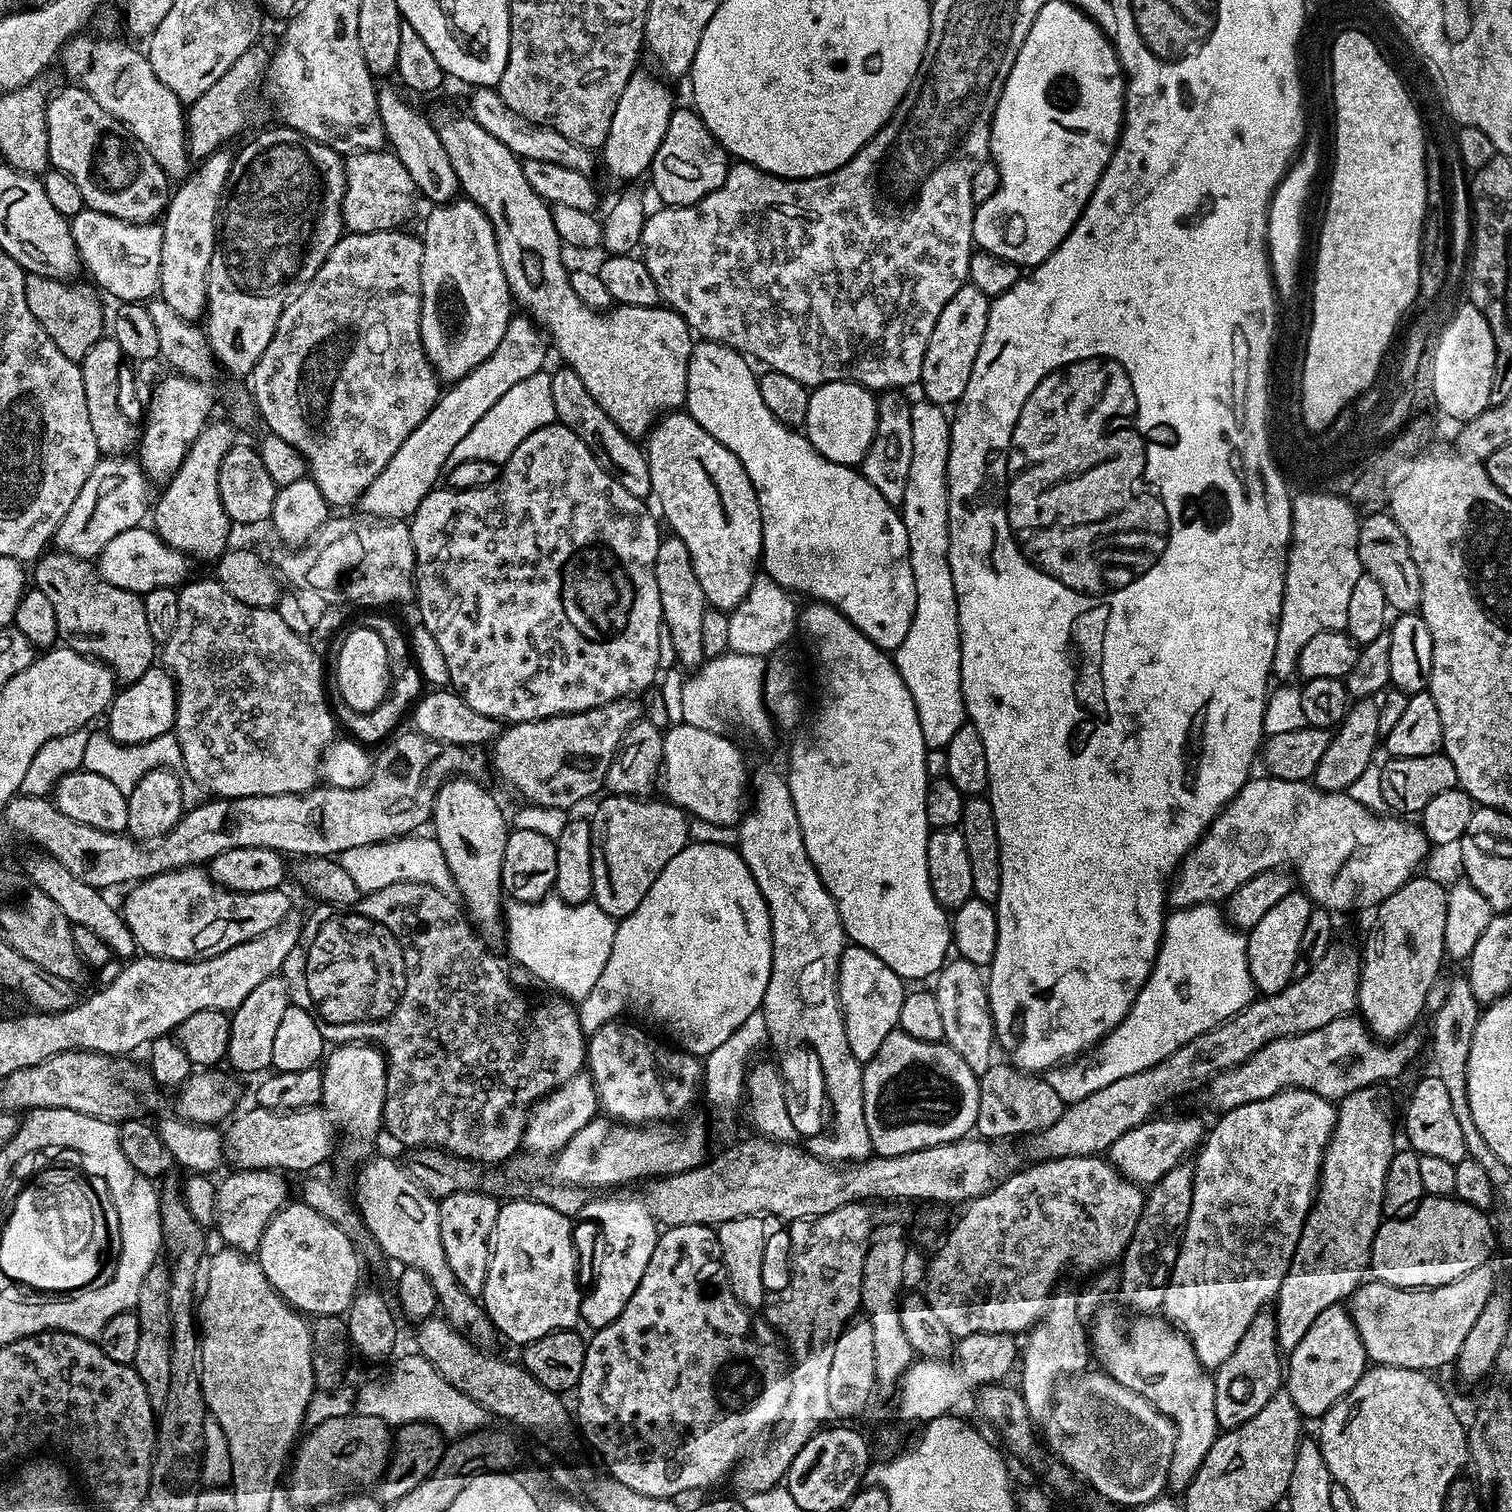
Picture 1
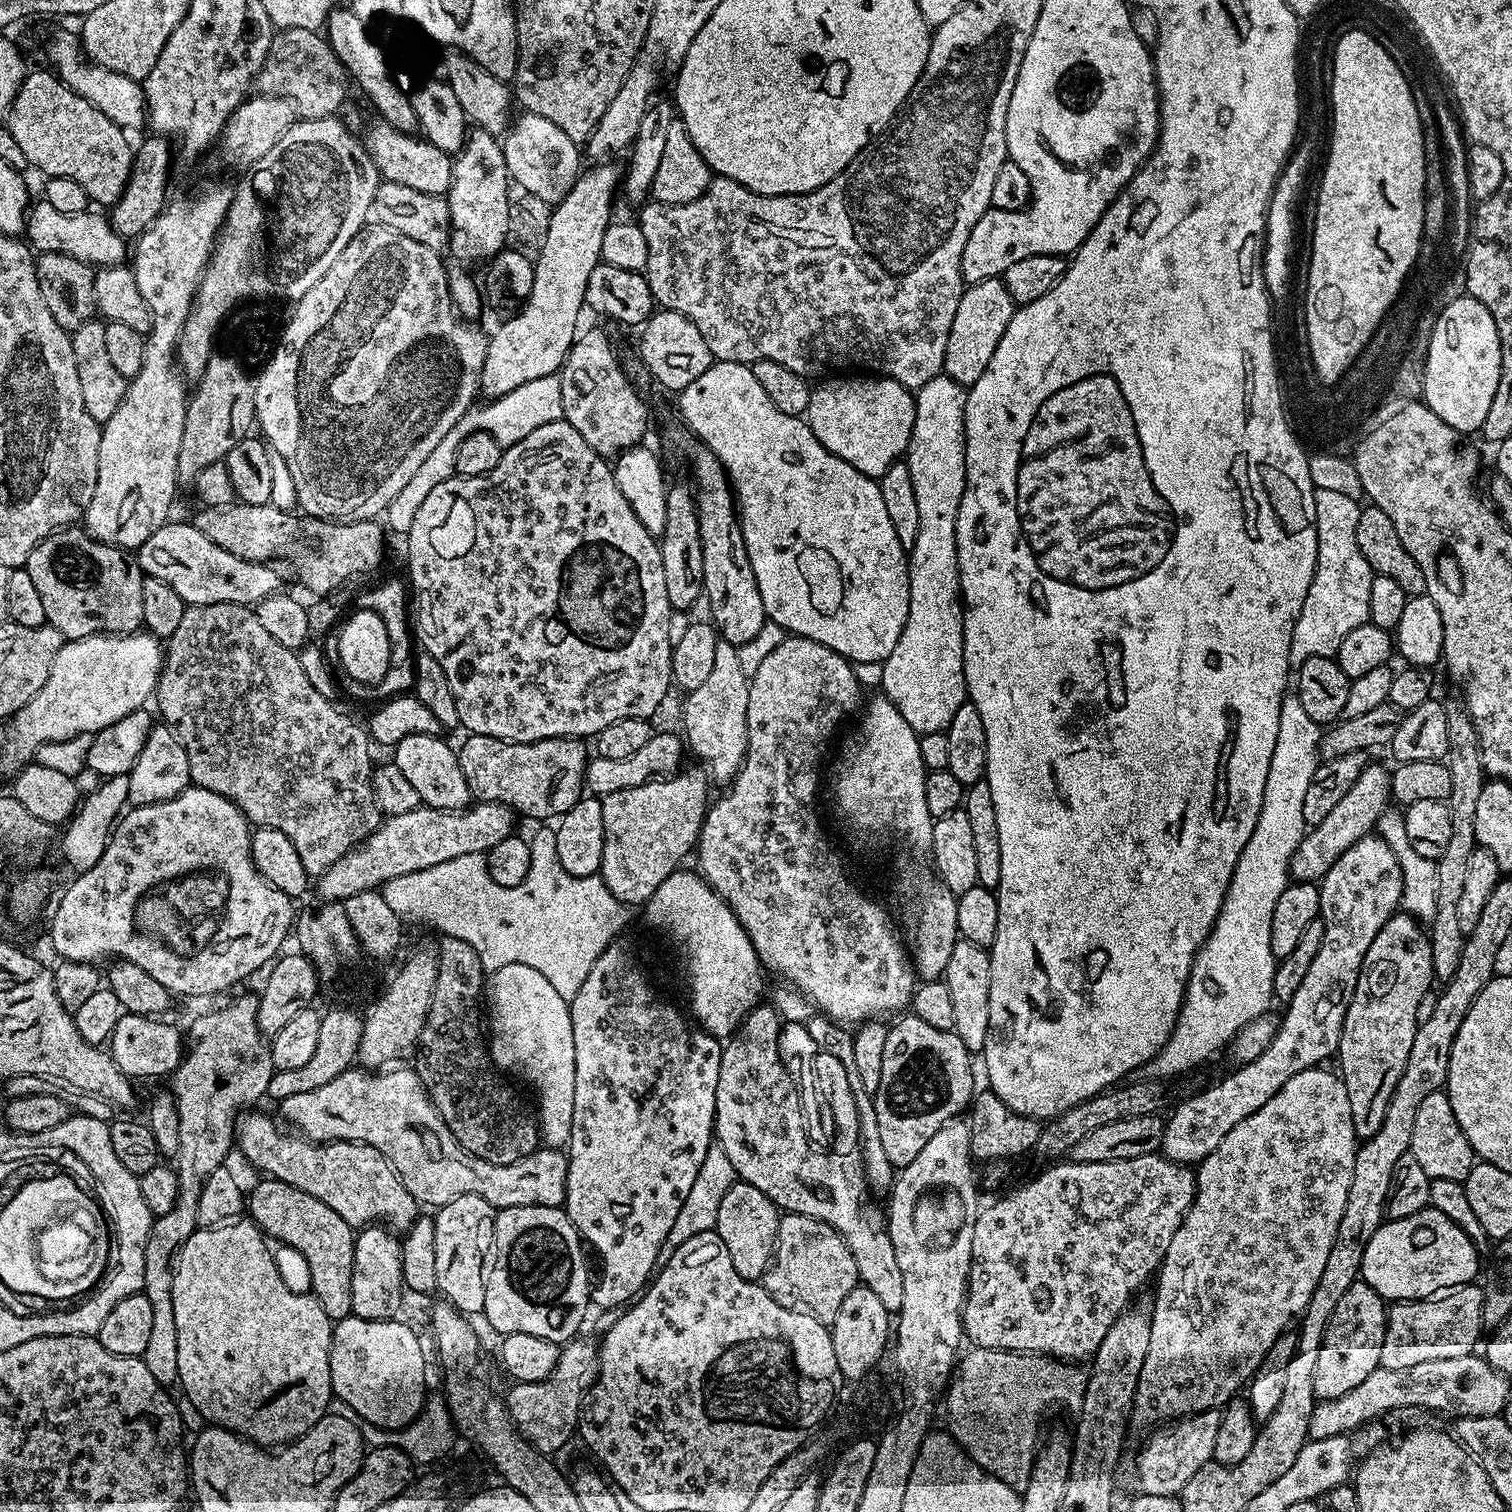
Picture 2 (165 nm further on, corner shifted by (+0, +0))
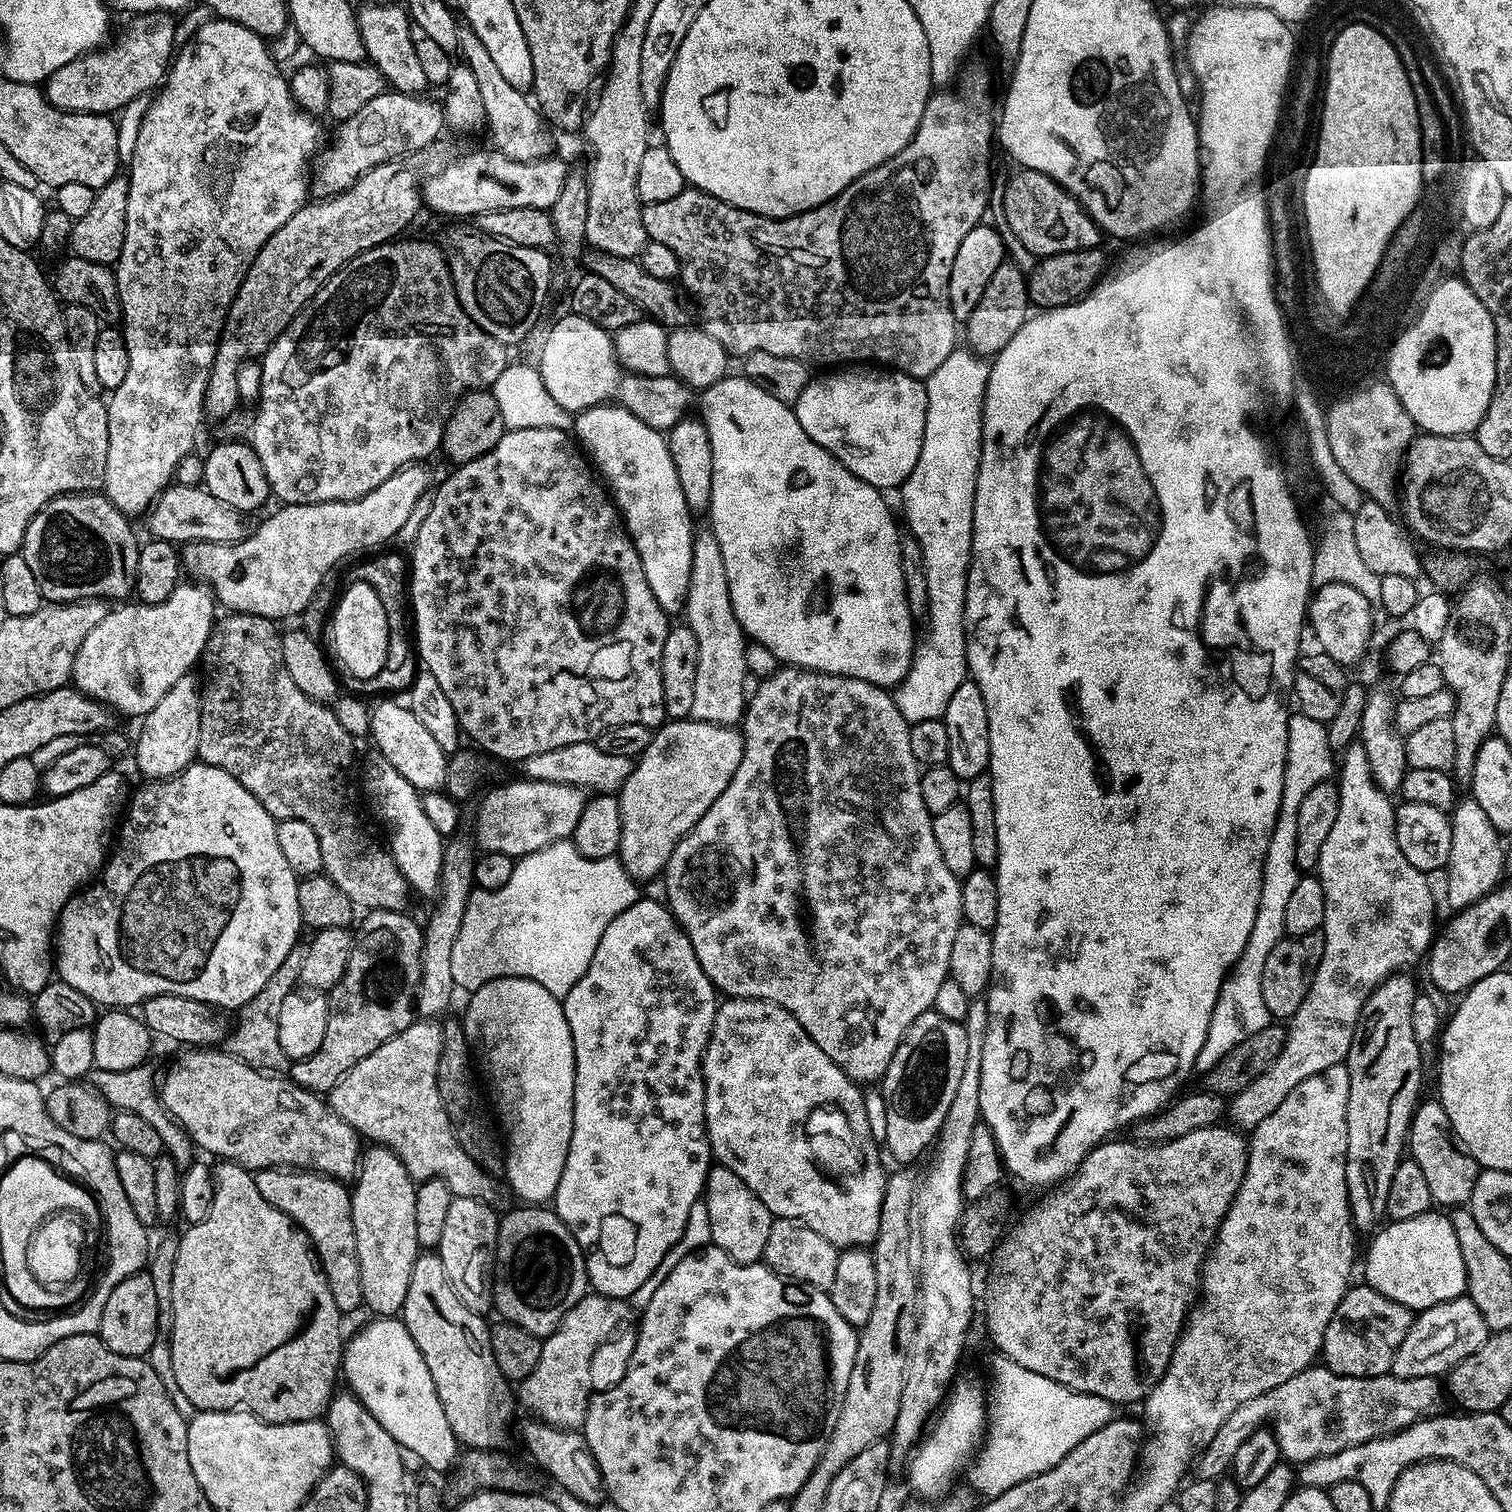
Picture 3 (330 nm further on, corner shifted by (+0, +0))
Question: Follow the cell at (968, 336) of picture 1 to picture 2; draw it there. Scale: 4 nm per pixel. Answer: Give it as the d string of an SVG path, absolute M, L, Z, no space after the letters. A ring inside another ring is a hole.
M993 278L967 285L958 302L954 323L950 325L950 338L946 338L943 375L965 386L978 382L982 370L990 366L990 358L994 358L994 350L998 350L998 342L1002 342L1002 334L1006 334L1006 326L1010 326L1010 318L1017 307L1003 279Z

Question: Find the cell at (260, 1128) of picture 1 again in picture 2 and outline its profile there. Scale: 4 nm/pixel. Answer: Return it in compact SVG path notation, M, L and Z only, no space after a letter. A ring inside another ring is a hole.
M353 1066L347 1072L338 1074L338 1078L326 1082L326 1086L318 1086L318 1090L305 1090L303 1094L294 1094L291 1098L279 1101L279 1115L284 1115L283 1119L299 1135L322 1144L331 1144L334 1140L351 1140L354 1144L374 1146L374 1150L378 1150L392 1163L392 1168L400 1175L406 1190L410 1190L420 1206L454 1202L454 1198L462 1194L478 1194L497 1210L514 1206L559 1208L563 1205L568 1181L568 1158L561 1149L541 1146L526 1158L518 1158L518 1162L509 1164L491 1164L470 1154L457 1142L438 1114L419 1074L411 1067L400 1067L404 1066L392 1066L387 1070L361 1070Z

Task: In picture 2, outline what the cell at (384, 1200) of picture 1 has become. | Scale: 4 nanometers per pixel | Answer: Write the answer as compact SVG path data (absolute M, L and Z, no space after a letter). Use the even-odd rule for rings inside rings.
M260 1110L249 1111L238 1121L238 1152L240 1148L241 1154L260 1174L314 1194L318 1202L326 1202L338 1218L353 1226L375 1222L392 1230L407 1230L416 1221L416 1199L406 1190L392 1163L374 1150L374 1146L354 1144L351 1140L322 1144L289 1130L283 1123L276 1124L275 1115L256 1111Z

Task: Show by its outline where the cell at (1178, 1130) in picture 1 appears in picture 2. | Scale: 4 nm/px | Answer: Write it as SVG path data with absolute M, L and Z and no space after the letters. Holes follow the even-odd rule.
M1373 834L1354 842L1354 846L1350 846L1350 850L1346 850L1334 866L1330 866L1318 887L1318 919L1324 924L1322 946L1318 946L1318 954L1314 954L1314 962L1310 962L1310 970L1302 986L1298 986L1298 994L1287 1001L1284 1020L1282 1016L1270 1046L1266 1046L1254 1062L1239 1065L1232 1070L1236 1072L1230 1073L1225 1080L1182 1101L1173 1110L1172 1117L1167 1117L1162 1152L1175 1164L1199 1165L1200 1161L1218 1150L1218 1142L1222 1142L1222 1138L1226 1138L1226 1134L1230 1134L1242 1118L1250 1118L1254 1110L1266 1106L1266 1102L1270 1102L1270 1098L1274 1098L1274 1094L1278 1094L1278 1090L1282 1090L1294 1074L1323 1065L1328 1062L1324 1060L1337 1055L1346 1010L1350 1006L1366 950L1370 950L1374 934L1378 934L1378 930L1382 930L1382 926L1386 926L1388 919L1401 907L1403 876L1390 846L1380 835Z

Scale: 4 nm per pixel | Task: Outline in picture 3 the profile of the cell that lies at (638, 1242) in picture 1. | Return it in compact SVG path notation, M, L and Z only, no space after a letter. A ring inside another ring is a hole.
M638 898L606 926L586 974L578 978L570 994L562 997L562 1003L566 1022L570 1026L576 1059L574 1126L570 1138L570 1150L566 1154L566 1166L562 1170L562 1178L558 1182L558 1190L554 1197L554 1211L561 1222L572 1231L572 1237L576 1239L581 1252L584 1253L583 1271L588 1272L588 1280L592 1283L591 1291L601 1296L610 1296L614 1300L632 1298L632 1295L655 1274L656 1267L667 1258L668 1251L679 1245L682 1234L686 1230L686 1218L690 1214L690 1206L694 1206L701 1199L704 1183L708 1180L708 1169L714 1160L712 1148L708 1145L708 1127L704 1125L702 1065L704 1051L714 1026L718 993L710 978L702 970L690 938L684 933L676 917L672 915L667 903L660 901L659 904L656 900Z

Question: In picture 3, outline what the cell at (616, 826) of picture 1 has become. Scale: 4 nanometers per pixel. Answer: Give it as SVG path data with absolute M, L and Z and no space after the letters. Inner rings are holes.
M672 718L653 731L650 746L635 761L630 778L618 793L622 810L618 859L633 880L657 879L663 873L674 846L730 786L743 753L743 731L730 724Z

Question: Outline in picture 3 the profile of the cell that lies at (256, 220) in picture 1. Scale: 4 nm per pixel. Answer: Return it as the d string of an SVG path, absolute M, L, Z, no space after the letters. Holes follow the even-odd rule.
M385 90L378 94L378 98L366 102L366 106L362 106L362 110L358 110L358 114L354 114L349 120L339 121L337 128L340 129L337 130L332 145L329 148L327 145L315 157L310 168L310 188L320 198L336 196L338 193L346 191L350 185L355 184L359 176L363 176L364 173L369 172L382 162L397 160L398 157L406 156L410 152L424 151L441 139L440 131L445 131L446 125L444 123L444 109L437 101L435 104L434 101L427 100L424 94Z

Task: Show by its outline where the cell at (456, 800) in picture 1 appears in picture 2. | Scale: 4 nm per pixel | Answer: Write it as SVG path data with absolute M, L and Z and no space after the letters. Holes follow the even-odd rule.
M412 734L402 738L394 746L394 763L398 770L418 790L421 801L430 808L450 808L459 810L467 808L473 803L474 797L470 786L466 782L466 774L462 774L460 757L455 747L444 741L440 736L430 736L428 734Z

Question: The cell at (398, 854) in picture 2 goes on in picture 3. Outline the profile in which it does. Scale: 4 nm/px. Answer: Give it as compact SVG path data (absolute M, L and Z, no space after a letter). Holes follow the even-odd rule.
M519 779L490 789L488 797L480 804L480 813L474 820L475 843L484 852L519 858L559 840L569 839L590 799L589 793L578 786Z

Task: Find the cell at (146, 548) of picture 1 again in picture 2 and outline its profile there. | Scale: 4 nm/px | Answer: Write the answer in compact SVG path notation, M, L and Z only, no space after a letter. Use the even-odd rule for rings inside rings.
M169 522L163 524L158 530L154 530L154 534L150 534L150 538L146 538L144 545L138 549L138 559L140 569L145 576L162 578L162 582L172 587L178 593L178 598L182 598L188 606L214 602L255 606L268 596L277 595L279 588L276 587L280 584L280 576L272 569L275 567L271 563L259 564L242 558L234 558L230 550L222 550L222 546L210 542L210 538L206 538L206 534L202 534L202 530L198 530L192 522L188 524Z

